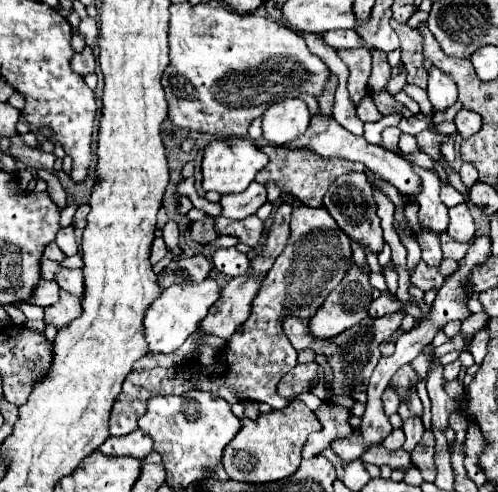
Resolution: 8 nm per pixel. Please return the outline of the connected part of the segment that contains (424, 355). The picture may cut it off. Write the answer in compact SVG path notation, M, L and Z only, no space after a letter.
M430 344L423 349L421 354L419 354L412 362L411 366L417 374L419 374L419 382L421 382L427 375L429 367L429 358L434 347Z

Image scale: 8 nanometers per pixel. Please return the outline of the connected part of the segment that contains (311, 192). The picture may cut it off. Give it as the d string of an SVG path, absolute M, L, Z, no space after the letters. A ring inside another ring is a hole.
M271 144L261 146L259 150L263 150L269 156L269 164L255 176L255 182L261 182L261 184L275 182L275 186L281 192L297 196L305 206L311 206L311 208L319 208L323 204L323 196L335 178L353 170L355 172L365 170L365 166L359 162L341 160L341 158L321 158L309 150L287 150L287 148L271 146Z

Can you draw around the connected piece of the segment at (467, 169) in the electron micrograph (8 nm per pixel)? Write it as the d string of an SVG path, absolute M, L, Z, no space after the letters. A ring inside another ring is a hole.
M463 162L463 166L459 168L459 174L461 174L461 180L463 180L463 184L467 188L471 188L477 182L477 178L479 178L479 174L475 172L475 166L469 164L469 162Z

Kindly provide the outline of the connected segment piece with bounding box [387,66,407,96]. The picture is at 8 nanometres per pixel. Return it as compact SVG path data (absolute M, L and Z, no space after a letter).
M402 66L401 72L394 78L391 78L387 84L387 91L392 96L395 96L397 92L401 91L406 83L407 70L405 66Z

